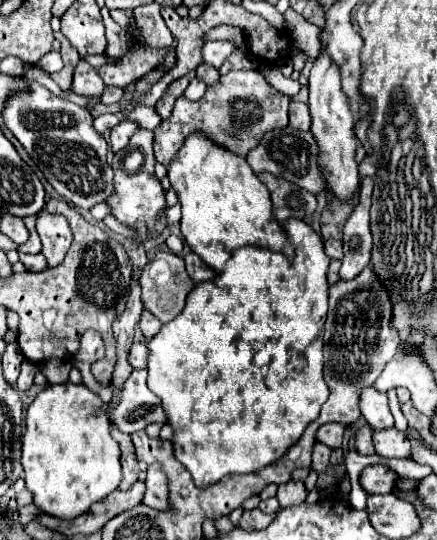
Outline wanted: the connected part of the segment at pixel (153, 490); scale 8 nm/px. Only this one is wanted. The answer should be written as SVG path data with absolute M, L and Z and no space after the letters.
M148 466L148 476L146 476L146 496L144 504L156 510L170 510L170 498L168 498L168 478L162 470L162 466Z

